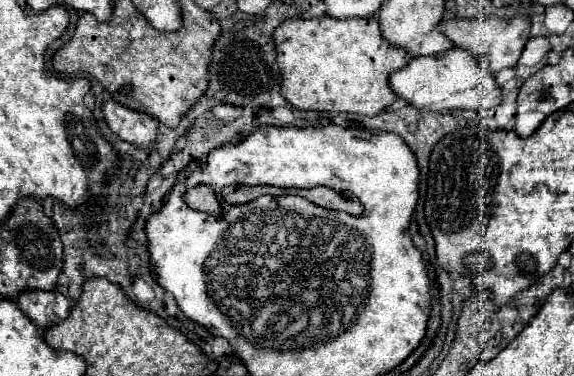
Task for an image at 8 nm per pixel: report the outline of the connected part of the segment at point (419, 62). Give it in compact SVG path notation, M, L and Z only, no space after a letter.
M449 49L431 57L413 57L409 63L389 75L389 87L415 109L457 111L457 109L491 109L501 101L501 89L495 85L487 65L463 49Z

